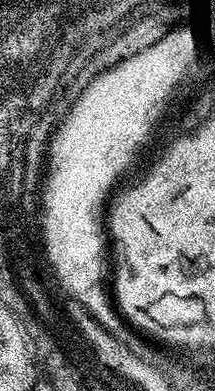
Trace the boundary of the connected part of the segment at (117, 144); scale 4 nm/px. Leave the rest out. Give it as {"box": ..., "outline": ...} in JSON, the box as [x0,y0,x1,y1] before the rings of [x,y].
{"box":[46,32,195,363],"outline":[[[178,32],[178,36],[170,36],[170,40],[162,40],[158,48],[150,48],[150,52],[142,52],[138,60],[130,60],[130,64],[122,64],[114,76],[106,76],[106,84],[94,85],[90,88],[90,104],[78,104],[74,108],[74,116],[66,120],[66,128],[58,132],[58,140],[54,140],[54,172],[50,172],[50,188],[46,188],[46,240],[50,240],[50,256],[54,256],[59,279],[57,283],[67,292],[69,299],[91,313],[102,327],[115,336],[124,345],[130,345],[139,357],[154,363],[161,358],[155,351],[153,343],[140,340],[135,329],[120,315],[115,301],[112,299],[112,288],[108,283],[108,228],[104,223],[104,213],[108,208],[108,197],[114,191],[114,183],[118,172],[130,164],[130,156],[138,152],[138,144],[150,142],[150,128],[154,128],[154,120],[158,120],[158,112],[169,104],[174,84],[181,79],[183,72],[193,61],[195,38],[187,32]]]}

